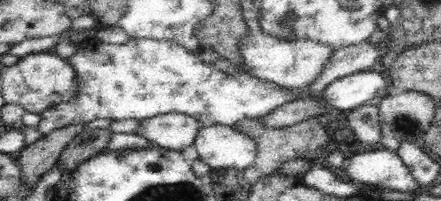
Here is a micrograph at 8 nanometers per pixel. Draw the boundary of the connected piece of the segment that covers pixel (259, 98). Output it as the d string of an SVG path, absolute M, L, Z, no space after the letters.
M87 39L87 41L83 41L83 43L79 43L77 45L77 50L74 54L67 57L67 61L73 64L75 70L77 70L78 82L81 84L79 87L79 97L75 99L75 101L71 101L69 105L65 105L64 103L61 106L53 107L51 110L43 111L43 123L39 123L39 125L35 125L35 129L41 132L43 135L50 133L53 130L59 129L60 127L65 127L65 125L74 124L77 122L89 122L94 119L112 119L121 121L121 119L149 119L155 117L156 115L167 115L170 113L185 113L187 115L195 116L195 118L201 120L201 123L204 125L211 124L219 124L226 126L233 126L234 123L237 123L240 119L255 119L255 118L263 118L267 114L273 113L275 109L279 109L279 107L283 107L285 103L291 103L291 101L295 101L297 98L302 97L302 91L296 88L287 88L285 86L277 85L273 82L268 82L263 79L256 78L254 75L251 75L249 71L247 72L239 72L235 73L235 75L231 75L231 73L225 73L225 71L221 71L215 67L213 63L205 63L198 56L197 51L189 51L185 46L177 45L175 42L171 41L153 41L152 39L129 39L129 43L125 43L123 45L115 45L110 43L101 42L95 39Z

